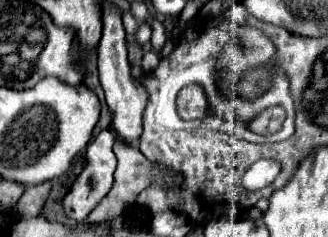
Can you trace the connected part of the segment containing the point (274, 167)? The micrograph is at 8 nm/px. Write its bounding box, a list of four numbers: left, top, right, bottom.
[244,159,282,191]

